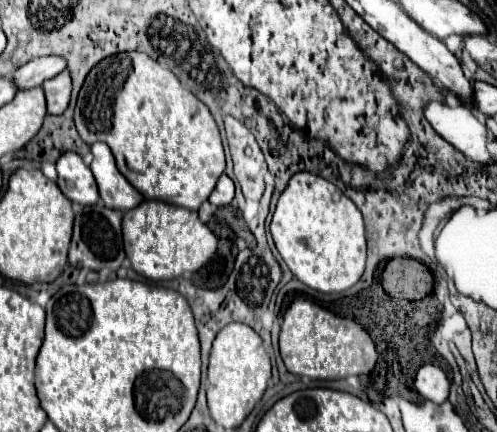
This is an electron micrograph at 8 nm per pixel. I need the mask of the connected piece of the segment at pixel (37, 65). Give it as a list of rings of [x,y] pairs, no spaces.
[[[46,55],[32,59],[30,63],[22,65],[18,71],[14,71],[12,79],[20,89],[32,89],[42,85],[46,79],[52,79],[54,75],[62,73],[68,67],[66,59],[60,55]]]

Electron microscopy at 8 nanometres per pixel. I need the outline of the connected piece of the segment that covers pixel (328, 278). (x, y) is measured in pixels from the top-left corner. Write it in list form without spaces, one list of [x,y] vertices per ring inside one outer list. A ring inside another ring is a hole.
[[[308,171],[296,173],[278,199],[270,233],[294,277],[320,293],[340,293],[356,285],[366,263],[364,221],[358,207],[330,181]]]

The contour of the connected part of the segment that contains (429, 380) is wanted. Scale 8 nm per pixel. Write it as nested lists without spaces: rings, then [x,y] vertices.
[[[422,365],[416,373],[414,387],[424,399],[430,399],[432,403],[444,403],[448,399],[450,381],[448,381],[446,373],[440,367]]]

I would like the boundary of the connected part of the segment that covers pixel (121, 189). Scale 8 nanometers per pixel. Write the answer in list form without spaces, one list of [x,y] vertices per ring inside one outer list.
[[[94,143],[92,155],[94,155],[94,161],[92,161],[90,169],[96,177],[104,205],[118,209],[118,211],[128,211],[128,209],[136,207],[144,197],[116,169],[112,151],[104,143]]]

